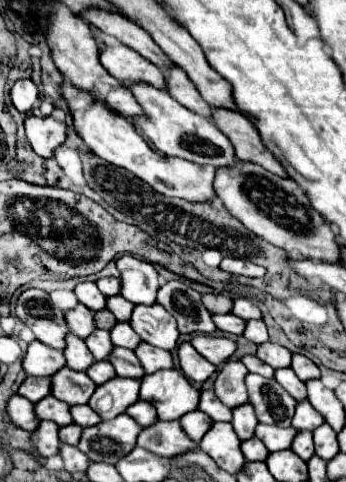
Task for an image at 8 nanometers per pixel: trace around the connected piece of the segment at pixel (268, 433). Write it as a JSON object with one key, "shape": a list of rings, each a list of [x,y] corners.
{"shape":[[[259,424],[255,428],[255,436],[263,440],[267,450],[271,452],[291,448],[291,438],[295,432],[297,432],[295,428],[279,428],[279,426],[267,426],[267,424]]]}

